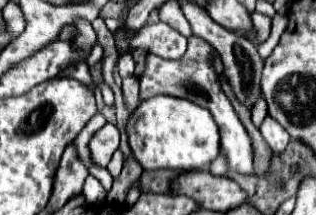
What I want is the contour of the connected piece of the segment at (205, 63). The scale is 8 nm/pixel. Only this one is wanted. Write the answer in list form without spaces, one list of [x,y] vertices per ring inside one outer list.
[[[196,35],[188,37],[188,51],[178,61],[168,61],[168,59],[162,59],[158,55],[148,53],[146,55],[146,69],[140,75],[140,101],[162,95],[162,93],[172,93],[176,97],[182,97],[182,99],[188,99],[196,105],[206,107],[220,127],[220,145],[228,157],[230,171],[254,173],[250,137],[248,137],[244,125],[240,123],[234,107],[230,105],[228,97],[224,95],[222,87],[220,87],[220,79],[218,79],[218,73],[214,69],[214,57],[216,57],[214,47],[210,47],[210,43],[204,43]]]

